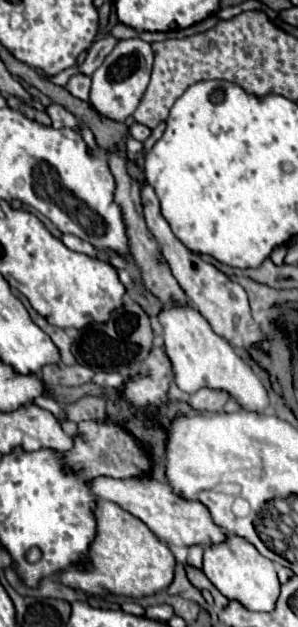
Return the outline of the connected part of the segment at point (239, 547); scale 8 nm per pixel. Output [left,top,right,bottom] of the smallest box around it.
[202,533,280,611]

